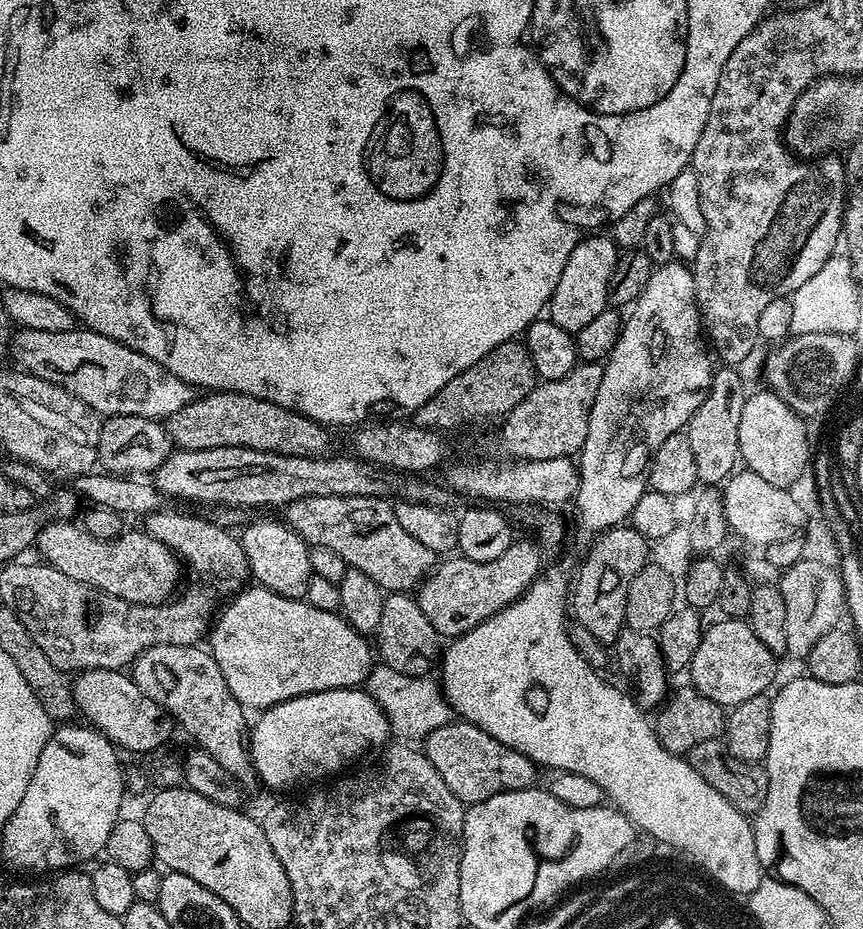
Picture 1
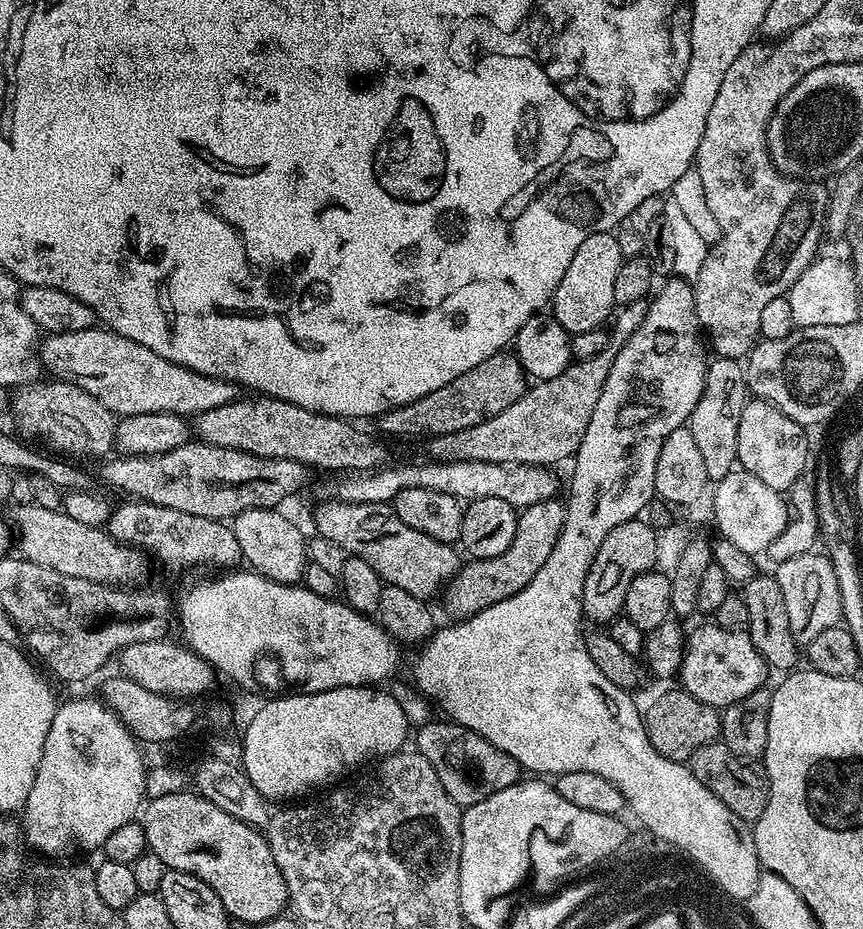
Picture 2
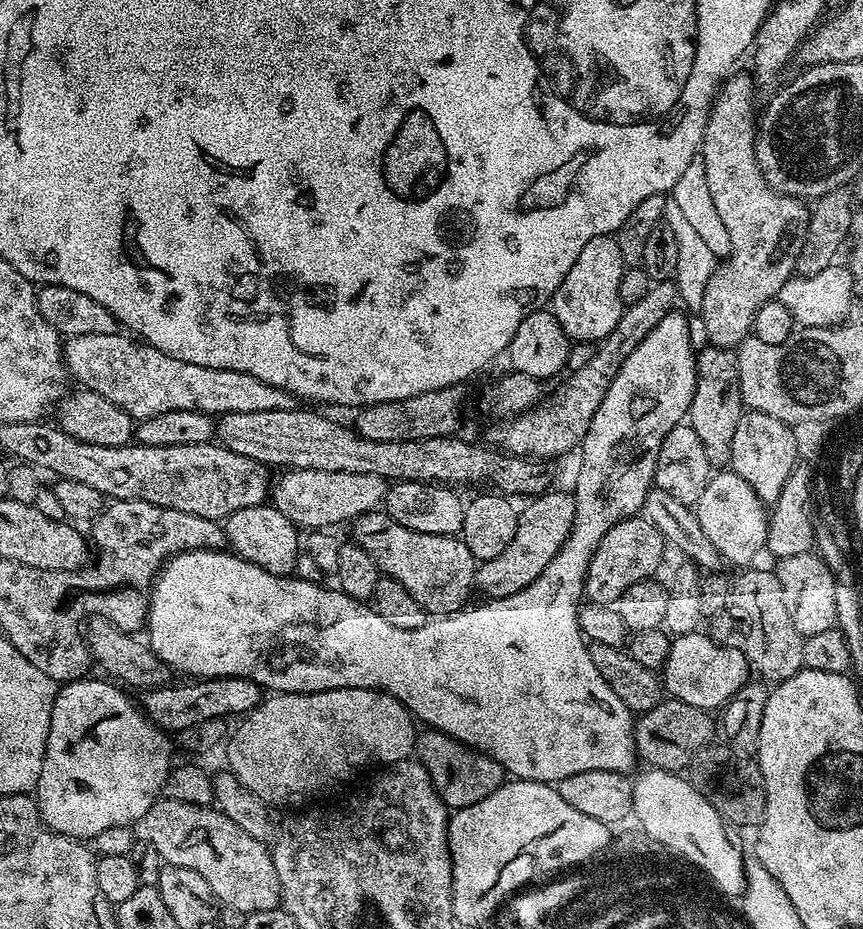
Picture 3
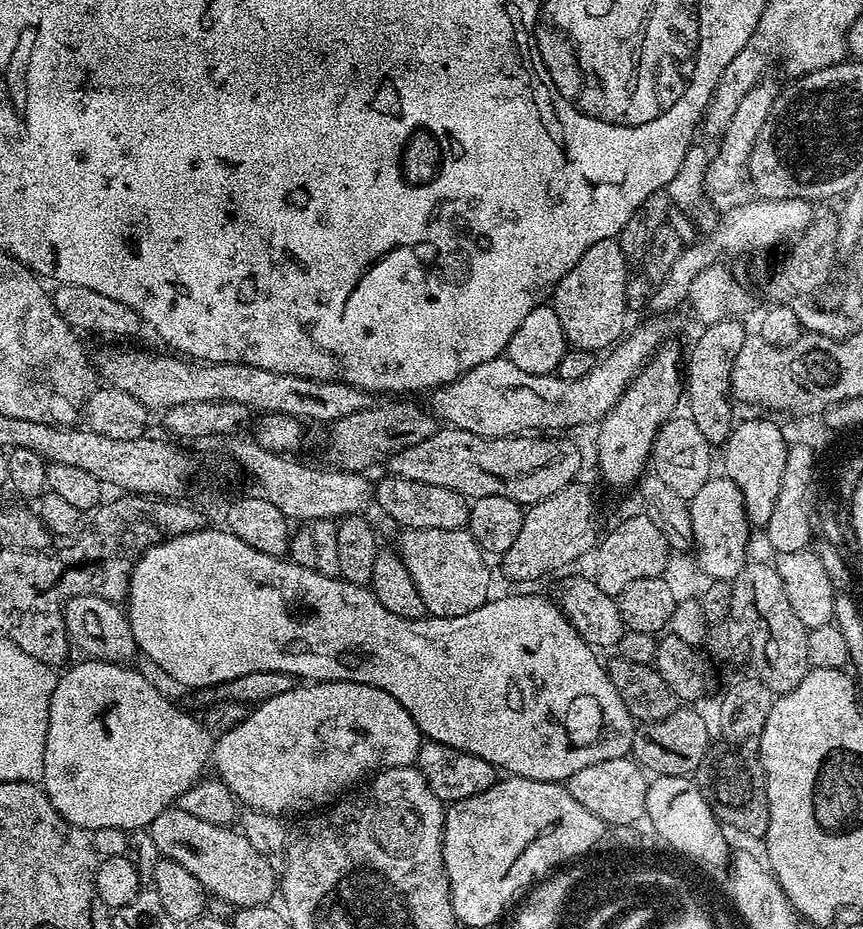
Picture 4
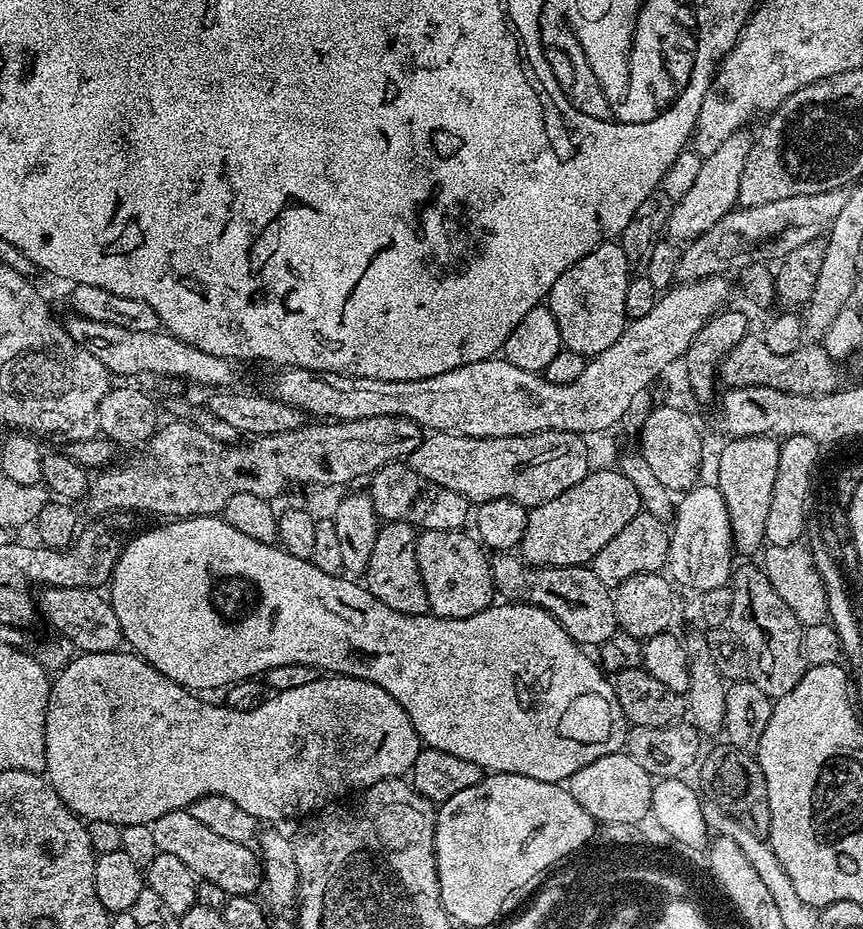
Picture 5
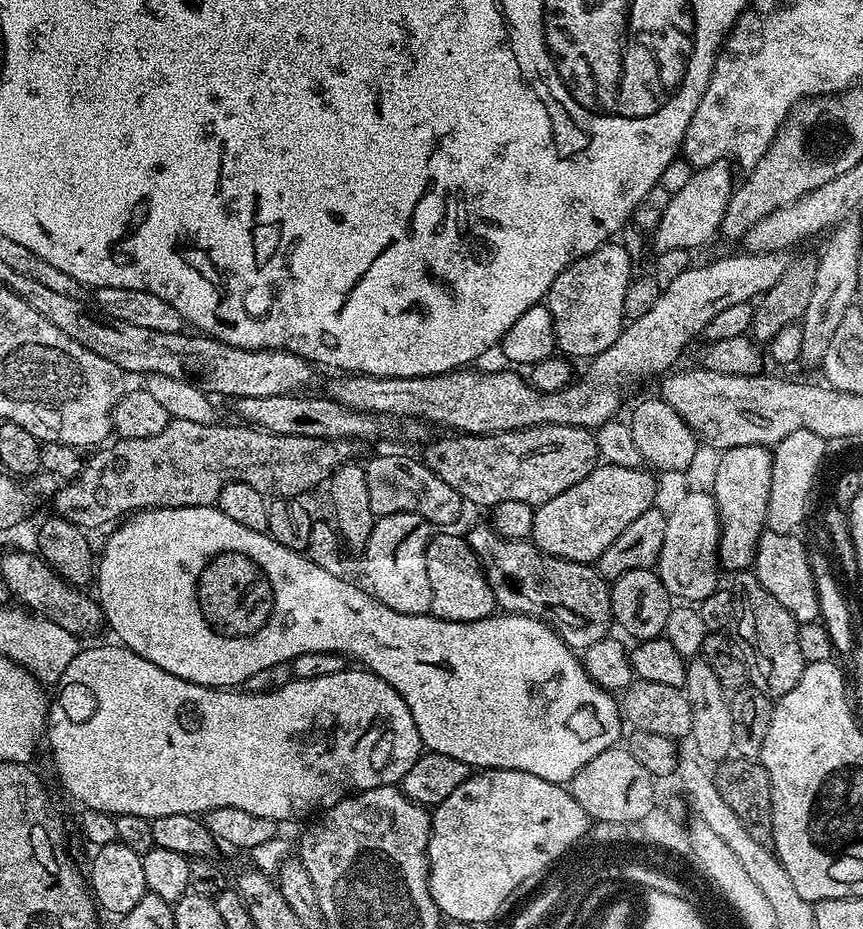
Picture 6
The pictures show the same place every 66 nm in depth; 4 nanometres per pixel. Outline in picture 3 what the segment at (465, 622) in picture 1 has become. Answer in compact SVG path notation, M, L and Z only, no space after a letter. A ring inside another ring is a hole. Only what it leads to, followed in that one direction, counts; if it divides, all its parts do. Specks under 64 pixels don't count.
M549 490L531 497L525 508L519 509L518 530L514 530L514 538L510 538L510 546L498 554L498 558L483 561L476 569L476 588L484 591L488 598L518 594L530 582L534 582L550 566L554 554L562 550L562 544L570 534L570 526L574 526L576 497L571 491L555 492Z

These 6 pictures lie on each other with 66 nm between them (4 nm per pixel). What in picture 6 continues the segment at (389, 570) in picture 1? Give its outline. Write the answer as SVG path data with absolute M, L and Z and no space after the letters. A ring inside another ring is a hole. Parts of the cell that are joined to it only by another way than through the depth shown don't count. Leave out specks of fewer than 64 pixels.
M452 530L433 535L426 550L426 574L430 574L432 591L431 615L450 622L474 622L497 611L494 594L484 577L484 567L463 535L455 536Z

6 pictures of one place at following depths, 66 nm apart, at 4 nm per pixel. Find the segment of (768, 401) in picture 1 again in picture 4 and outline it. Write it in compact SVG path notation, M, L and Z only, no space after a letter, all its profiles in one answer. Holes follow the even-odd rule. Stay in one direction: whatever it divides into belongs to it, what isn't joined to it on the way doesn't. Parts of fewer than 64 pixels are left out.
M744 420L735 425L722 445L724 451L723 475L738 486L744 499L749 525L763 526L770 522L778 490L782 486L782 473L786 471L786 454L790 440L772 420Z

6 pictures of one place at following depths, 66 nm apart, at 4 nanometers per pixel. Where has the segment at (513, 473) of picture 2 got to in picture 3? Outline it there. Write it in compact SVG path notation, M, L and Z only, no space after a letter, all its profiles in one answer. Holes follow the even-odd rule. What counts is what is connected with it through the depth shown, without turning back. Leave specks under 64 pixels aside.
M305 468L287 469L277 481L273 481L270 498L273 507L286 514L293 524L308 530L324 530L338 522L351 521L364 512L375 511L382 503L388 490L389 481L378 474L359 474L354 471L306 470Z

